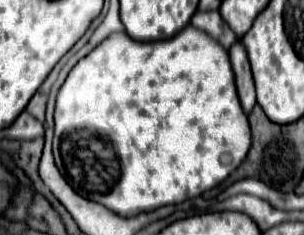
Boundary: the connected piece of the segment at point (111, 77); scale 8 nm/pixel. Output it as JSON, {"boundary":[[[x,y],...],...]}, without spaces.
{"boundary":[[[187,25],[181,33],[177,33],[171,39],[155,41],[155,43],[141,43],[131,39],[127,33],[109,35],[101,45],[97,45],[87,57],[83,57],[67,75],[65,83],[59,89],[57,103],[55,103],[55,137],[53,137],[53,155],[55,165],[61,171],[61,175],[67,179],[67,183],[85,199],[101,203],[109,207],[109,211],[115,211],[117,215],[133,217],[141,211],[151,211],[163,205],[171,203],[183,203],[185,199],[199,197],[201,193],[217,187],[223,183],[233,169],[245,159],[251,145],[251,133],[247,117],[241,109],[237,91],[235,91],[235,77],[229,63],[229,53],[213,41],[203,31],[197,31],[193,25]]]}

